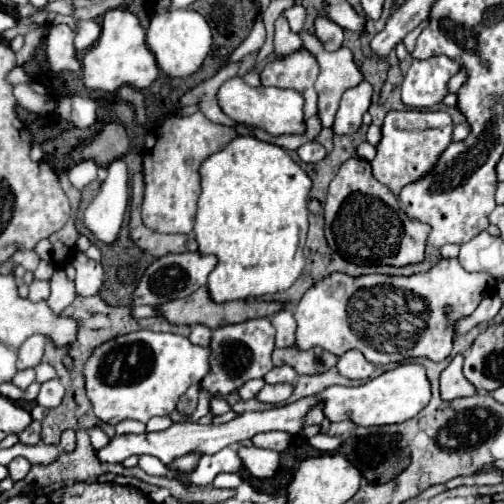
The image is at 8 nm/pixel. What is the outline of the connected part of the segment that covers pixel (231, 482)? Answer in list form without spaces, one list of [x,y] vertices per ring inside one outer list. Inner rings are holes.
[[[220,473],[216,479],[214,479],[214,487],[220,487],[220,489],[236,489],[238,485],[242,483],[242,479],[238,475],[232,475],[232,473]]]

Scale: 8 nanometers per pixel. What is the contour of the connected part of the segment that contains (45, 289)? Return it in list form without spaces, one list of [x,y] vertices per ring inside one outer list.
[[[32,281],[30,283],[30,295],[28,295],[28,299],[30,301],[44,301],[44,299],[48,299],[48,295],[50,295],[50,285],[48,285],[48,281]]]

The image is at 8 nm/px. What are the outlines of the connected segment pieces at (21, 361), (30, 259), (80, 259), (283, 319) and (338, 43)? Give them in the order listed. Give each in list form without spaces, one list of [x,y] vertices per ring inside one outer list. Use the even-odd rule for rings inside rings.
[[[42,335],[30,337],[20,349],[18,349],[18,369],[28,369],[36,367],[42,361],[46,339]]]
[[[32,249],[30,251],[16,251],[12,255],[12,259],[14,259],[16,265],[22,265],[26,271],[34,271],[38,267],[38,263],[40,263],[40,257]]]
[[[76,253],[74,255],[74,261],[72,261],[72,267],[76,269],[76,293],[82,295],[82,297],[90,297],[90,295],[96,295],[102,287],[102,281],[104,281],[104,271],[102,271],[102,265],[98,261],[92,261],[88,259],[84,253]]]
[[[282,309],[272,317],[272,325],[276,329],[276,347],[294,347],[294,331],[296,331],[296,321],[290,309]]]
[[[320,17],[316,19],[316,37],[324,43],[326,49],[334,51],[342,47],[342,27],[338,27],[334,21],[330,21],[328,17]]]

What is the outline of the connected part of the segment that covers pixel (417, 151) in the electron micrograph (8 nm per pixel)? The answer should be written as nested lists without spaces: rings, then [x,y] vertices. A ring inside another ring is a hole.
[[[390,111],[382,125],[382,139],[376,145],[376,157],[372,159],[372,175],[390,187],[398,197],[402,187],[422,179],[434,169],[444,149],[452,143],[454,123],[446,111]]]

